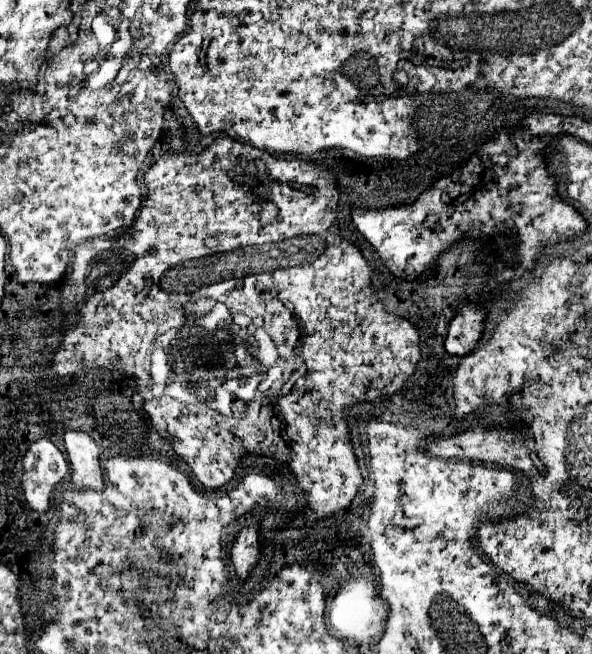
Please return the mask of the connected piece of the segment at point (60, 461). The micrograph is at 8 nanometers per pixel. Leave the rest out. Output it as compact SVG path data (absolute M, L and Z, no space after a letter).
M40 438L30 444L24 456L24 476L22 488L26 502L36 512L48 510L48 498L56 482L60 482L68 472L68 462L62 452L54 446L50 438Z

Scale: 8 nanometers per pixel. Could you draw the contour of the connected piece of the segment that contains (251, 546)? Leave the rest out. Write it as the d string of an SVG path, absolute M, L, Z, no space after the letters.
M258 526L242 528L236 536L236 542L232 546L232 562L238 572L238 576L244 580L252 566L258 562L260 556L260 542L258 542Z

